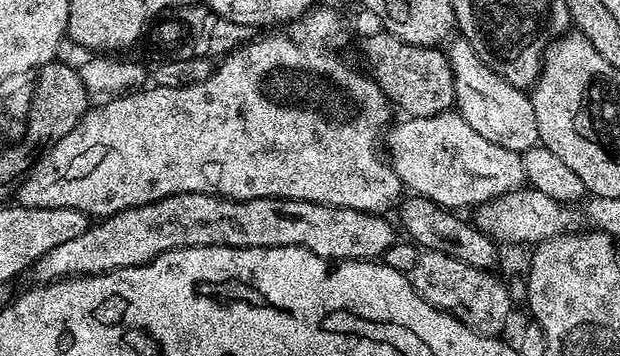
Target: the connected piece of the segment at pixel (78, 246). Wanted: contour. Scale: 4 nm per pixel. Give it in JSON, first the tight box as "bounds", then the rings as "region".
{"bounds":[31,193,395,285],"region":[[[179,193],[171,197],[163,197],[154,203],[147,205],[139,205],[131,209],[123,209],[114,215],[106,215],[100,221],[90,222],[89,228],[83,233],[79,233],[79,237],[75,237],[72,241],[62,241],[60,245],[55,245],[55,249],[51,249],[48,253],[43,253],[43,257],[39,257],[39,261],[35,261],[31,268],[32,282],[40,285],[42,283],[55,283],[58,279],[68,279],[78,275],[102,275],[108,271],[115,269],[123,269],[124,267],[138,267],[144,263],[150,263],[155,257],[159,257],[165,251],[174,251],[175,249],[183,249],[184,247],[305,247],[311,253],[315,253],[319,257],[330,261],[340,261],[342,259],[367,259],[377,261],[384,256],[385,250],[389,248],[395,241],[393,235],[393,227],[388,223],[384,214],[376,215],[375,213],[367,213],[359,209],[347,209],[346,207],[332,207],[331,205],[319,205],[311,201],[295,201],[294,199],[223,199],[220,195],[208,195],[207,193]]]}

